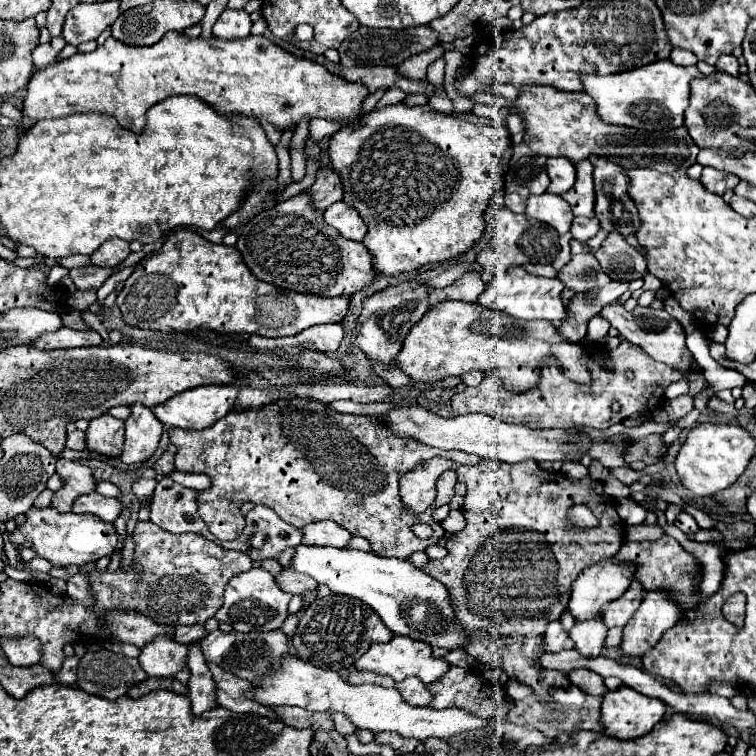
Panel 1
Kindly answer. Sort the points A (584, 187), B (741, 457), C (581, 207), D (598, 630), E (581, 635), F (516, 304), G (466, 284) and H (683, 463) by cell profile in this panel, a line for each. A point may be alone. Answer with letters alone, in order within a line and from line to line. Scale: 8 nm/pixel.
A C
B H
D E
F
G

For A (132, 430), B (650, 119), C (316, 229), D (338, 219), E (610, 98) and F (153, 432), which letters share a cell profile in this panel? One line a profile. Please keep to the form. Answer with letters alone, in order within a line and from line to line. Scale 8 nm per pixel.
A F
B E
C
D

